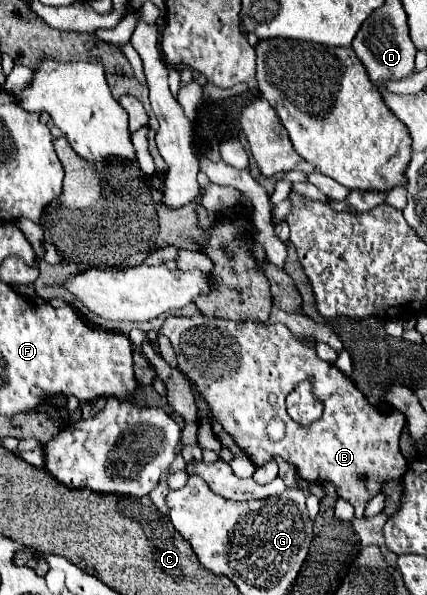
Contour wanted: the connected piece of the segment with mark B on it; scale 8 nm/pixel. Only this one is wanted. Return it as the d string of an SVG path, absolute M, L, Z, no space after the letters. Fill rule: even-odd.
M191 315L167 317L161 333L169 337L175 357L177 369L189 377L199 397L209 407L209 419L221 423L223 431L233 439L233 443L253 461L253 465L261 467L269 459L277 455L287 463L295 465L301 479L309 483L331 483L339 495L353 505L355 517L361 519L367 503L381 491L381 487L391 479L401 479L405 469L409 467L405 457L399 451L399 437L405 427L405 415L393 411L393 415L379 413L365 395L351 383L351 379L341 373L333 363L321 361L315 353L315 347L309 347L301 339L297 339L283 323L263 325L257 321L223 321L219 317L207 315ZM301 381L311 381L311 389L317 401L323 405L323 415L311 425L301 425L287 415L285 397L291 393L295 385Z

